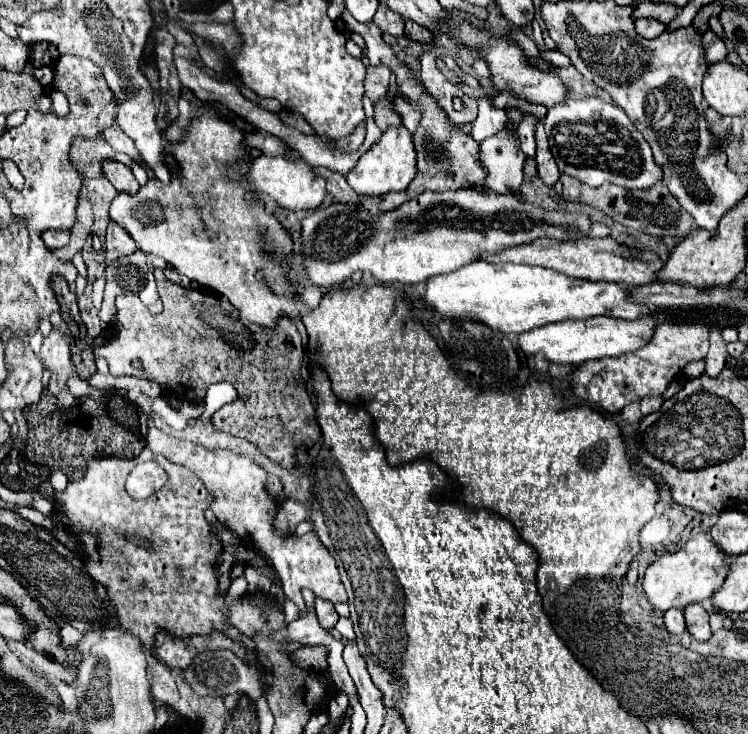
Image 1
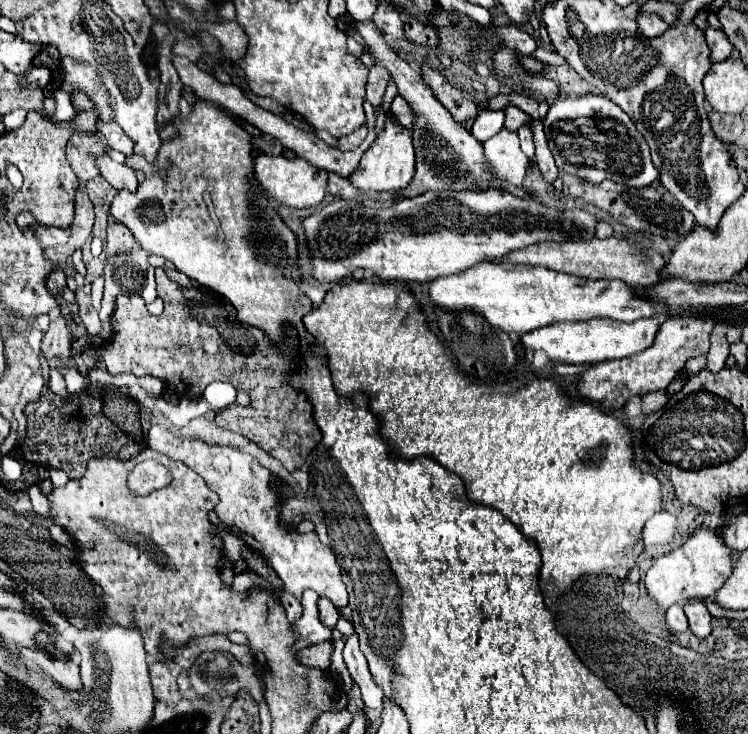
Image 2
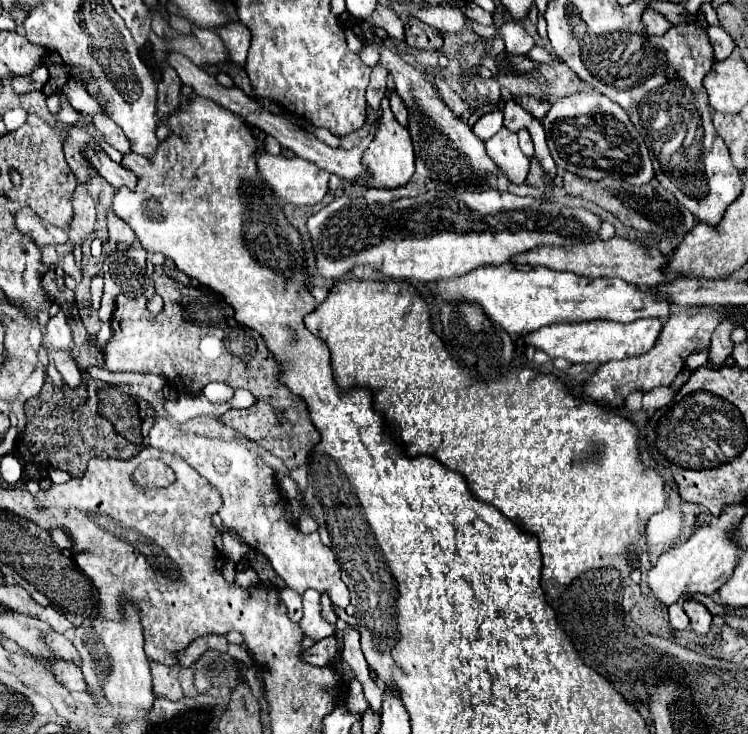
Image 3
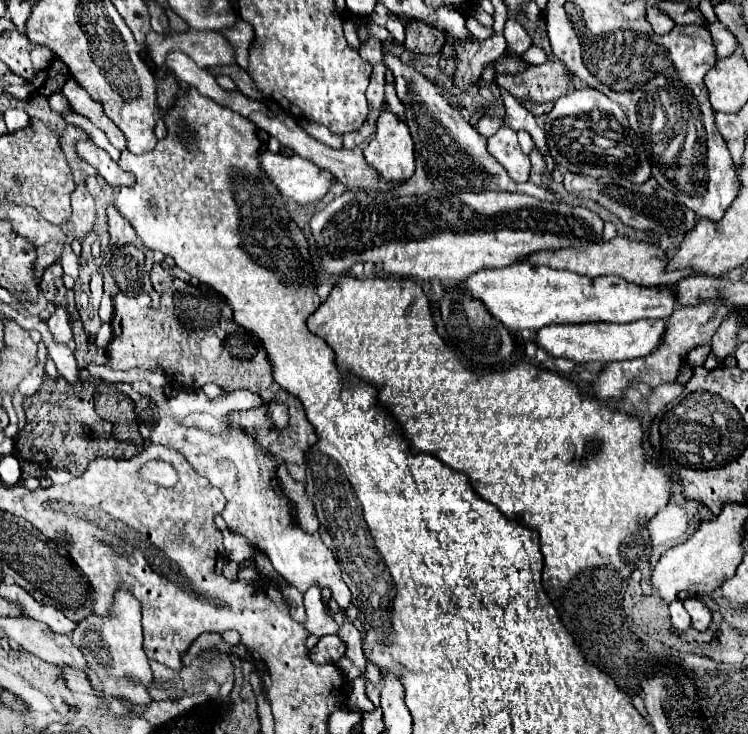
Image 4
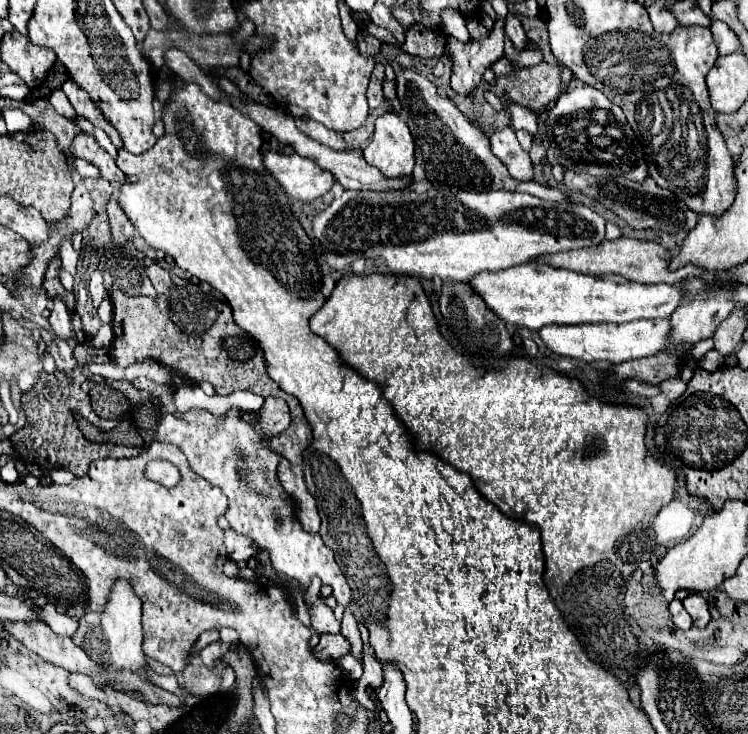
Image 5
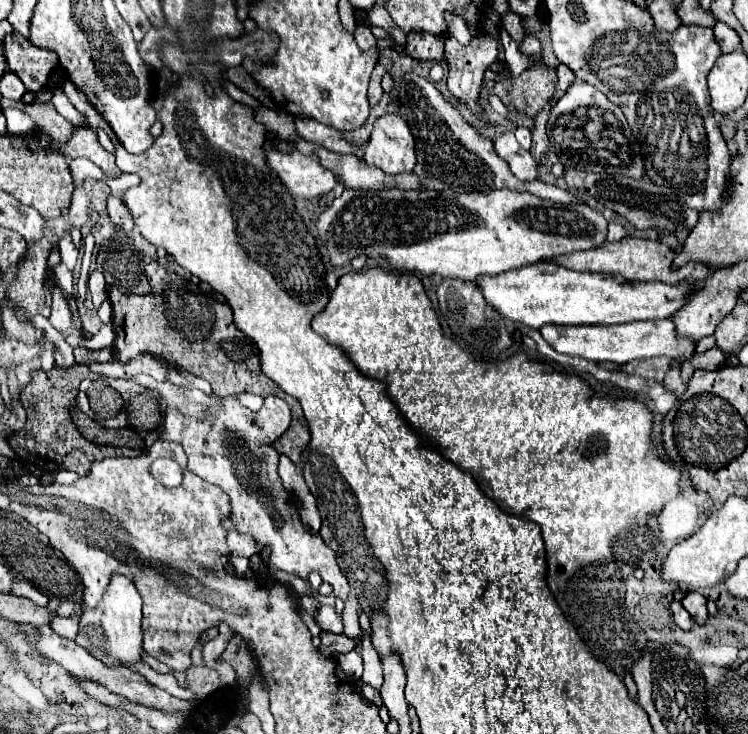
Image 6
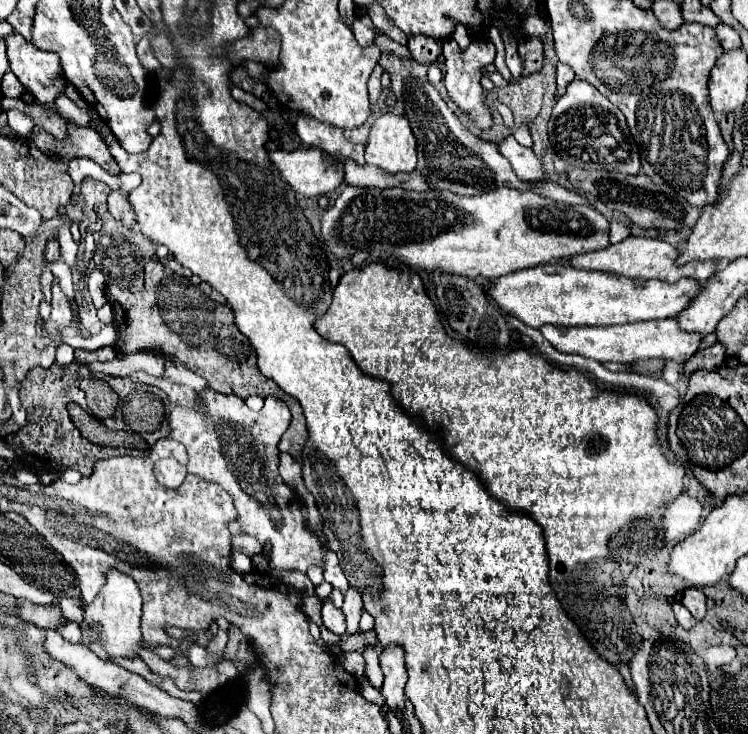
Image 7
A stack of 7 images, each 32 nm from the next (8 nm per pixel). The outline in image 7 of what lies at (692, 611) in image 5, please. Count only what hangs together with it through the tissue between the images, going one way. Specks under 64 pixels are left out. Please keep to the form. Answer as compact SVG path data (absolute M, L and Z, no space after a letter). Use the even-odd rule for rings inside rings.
M686 588L682 592L682 604L690 610L690 614L696 620L704 618L704 614L706 614L706 596L704 596L702 590L698 590L698 588Z

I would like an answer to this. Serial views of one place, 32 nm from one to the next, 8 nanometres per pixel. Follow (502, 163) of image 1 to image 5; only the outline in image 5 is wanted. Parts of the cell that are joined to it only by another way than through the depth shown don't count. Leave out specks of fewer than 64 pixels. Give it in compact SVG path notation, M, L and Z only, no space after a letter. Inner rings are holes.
M512 128L494 132L490 136L490 144L492 144L492 152L506 164L506 168L510 170L510 174L516 180L532 180L534 178L532 160L528 156L528 152L524 152L520 148Z

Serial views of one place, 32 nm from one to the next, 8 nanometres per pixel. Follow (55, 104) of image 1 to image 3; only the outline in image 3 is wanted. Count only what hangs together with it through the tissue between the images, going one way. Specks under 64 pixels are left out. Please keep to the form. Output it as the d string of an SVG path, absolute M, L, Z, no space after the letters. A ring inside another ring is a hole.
M59 93L58 96L60 96L61 103L60 110L56 114L58 120L67 125L78 125L79 120L82 120L81 114L76 112L72 106L70 106L64 93Z

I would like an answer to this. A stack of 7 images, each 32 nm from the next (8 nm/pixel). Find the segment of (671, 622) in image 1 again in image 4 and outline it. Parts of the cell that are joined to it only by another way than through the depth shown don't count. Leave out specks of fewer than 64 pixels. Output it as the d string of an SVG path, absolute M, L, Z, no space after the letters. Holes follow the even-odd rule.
M674 600L670 604L670 616L672 616L672 624L676 630L688 630L690 628L690 616L682 606L682 600Z

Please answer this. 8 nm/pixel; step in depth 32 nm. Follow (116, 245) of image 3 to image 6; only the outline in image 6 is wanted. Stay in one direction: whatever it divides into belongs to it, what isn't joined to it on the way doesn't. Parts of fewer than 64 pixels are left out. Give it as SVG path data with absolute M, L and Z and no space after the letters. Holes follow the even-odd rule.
M110 194L110 198L108 198L108 214L110 214L112 222L118 224L124 230L124 234L134 228L132 214L128 212L128 208L126 208L126 204L124 204L120 194Z

